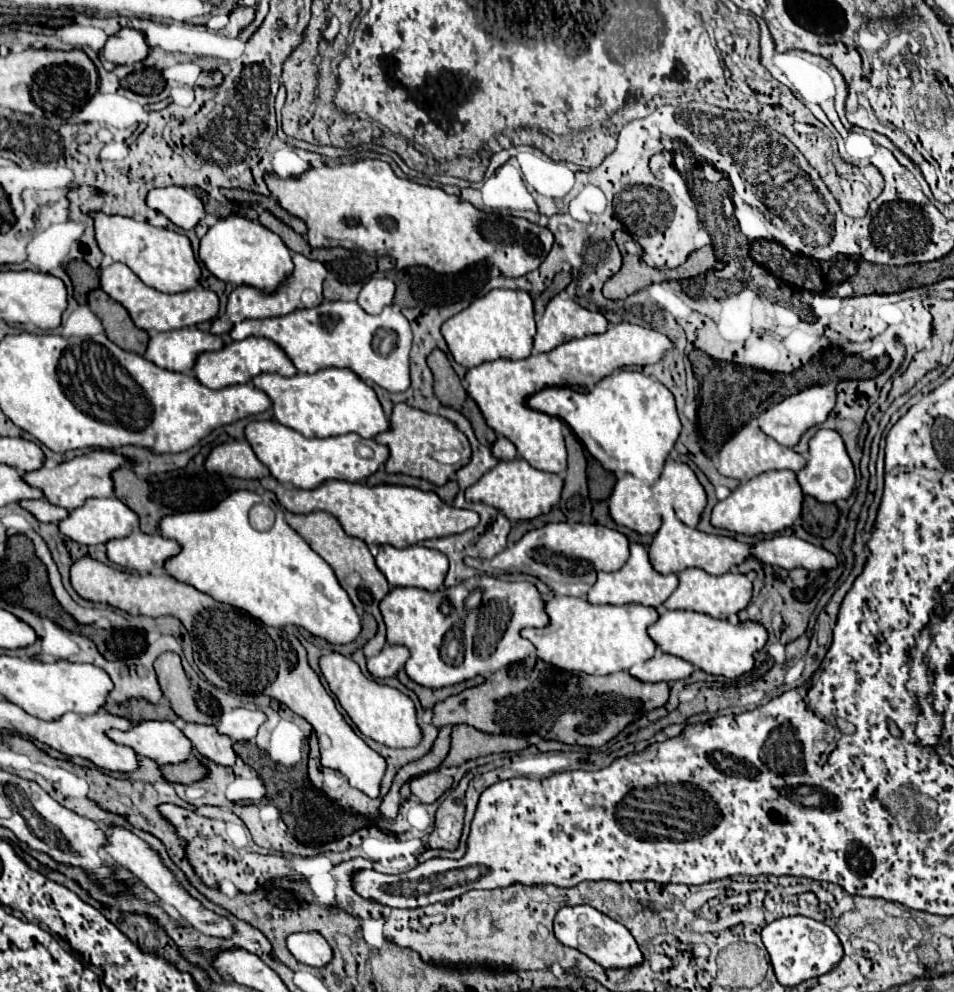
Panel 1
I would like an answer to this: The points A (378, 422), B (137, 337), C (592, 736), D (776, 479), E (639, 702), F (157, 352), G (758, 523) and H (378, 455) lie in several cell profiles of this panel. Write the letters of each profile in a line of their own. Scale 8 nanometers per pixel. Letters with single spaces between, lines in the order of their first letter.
A
B
C E
D G
F
H

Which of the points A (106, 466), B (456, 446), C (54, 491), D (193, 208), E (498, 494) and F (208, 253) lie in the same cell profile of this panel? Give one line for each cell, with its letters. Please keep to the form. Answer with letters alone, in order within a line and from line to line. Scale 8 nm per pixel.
A C
B
D
E
F

